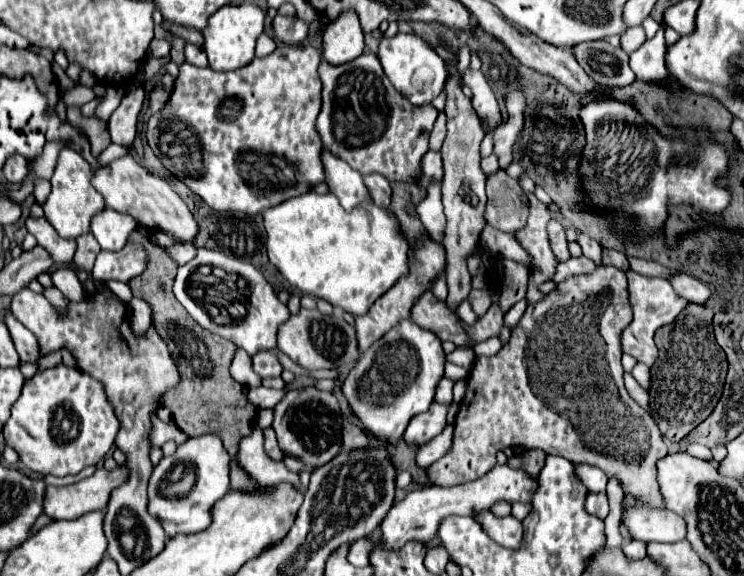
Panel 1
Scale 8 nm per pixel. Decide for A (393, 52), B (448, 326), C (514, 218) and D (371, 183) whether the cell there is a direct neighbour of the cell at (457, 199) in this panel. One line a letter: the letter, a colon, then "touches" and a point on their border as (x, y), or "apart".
A: touches (448, 75)
B: touches (449, 308)
C: touches (486, 200)
D: apart

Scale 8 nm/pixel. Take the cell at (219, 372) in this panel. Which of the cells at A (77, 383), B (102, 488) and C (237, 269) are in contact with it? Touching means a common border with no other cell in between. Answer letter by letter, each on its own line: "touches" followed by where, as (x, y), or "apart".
A: apart
B: apart
C: touches (194, 318)

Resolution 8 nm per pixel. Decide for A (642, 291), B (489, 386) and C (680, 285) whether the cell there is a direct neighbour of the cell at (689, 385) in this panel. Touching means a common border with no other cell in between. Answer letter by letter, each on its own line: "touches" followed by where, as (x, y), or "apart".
A: touches (659, 329)
B: touches (656, 424)
C: touches (696, 303)

